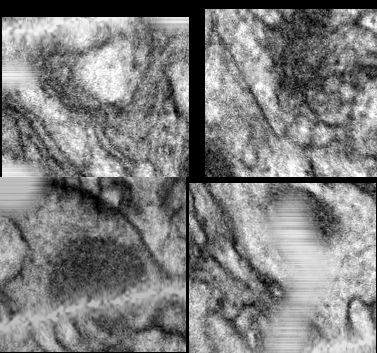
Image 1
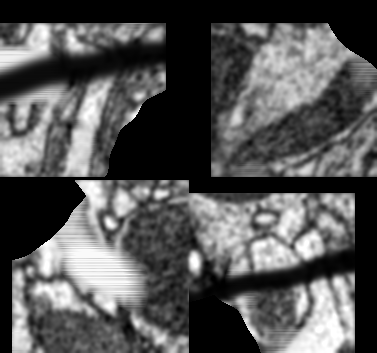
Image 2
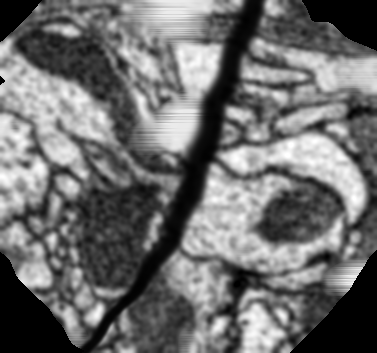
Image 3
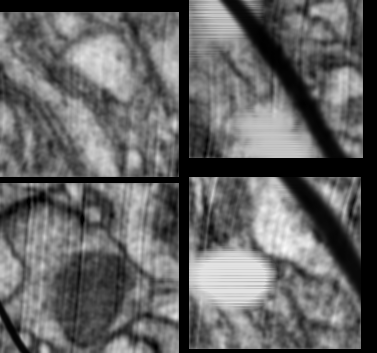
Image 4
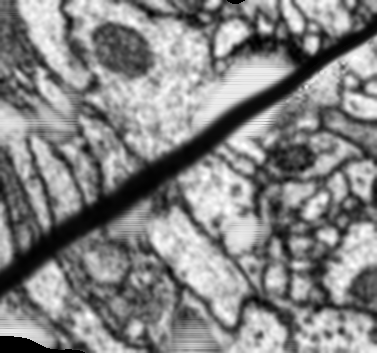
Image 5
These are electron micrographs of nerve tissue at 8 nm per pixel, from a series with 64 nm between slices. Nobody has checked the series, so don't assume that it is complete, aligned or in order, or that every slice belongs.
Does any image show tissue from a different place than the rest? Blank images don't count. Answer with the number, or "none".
none

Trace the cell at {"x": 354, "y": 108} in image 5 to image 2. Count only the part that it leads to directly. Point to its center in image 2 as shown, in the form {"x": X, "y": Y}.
{"x": 48, "y": 252}

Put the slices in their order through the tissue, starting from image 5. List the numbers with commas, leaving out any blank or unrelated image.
5, 1, 4, 3, 2

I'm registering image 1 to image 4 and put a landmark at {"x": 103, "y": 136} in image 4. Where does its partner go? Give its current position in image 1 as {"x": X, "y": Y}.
{"x": 111, "y": 149}

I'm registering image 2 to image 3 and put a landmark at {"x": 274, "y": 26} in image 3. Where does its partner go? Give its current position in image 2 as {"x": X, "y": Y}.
{"x": 71, "y": 117}

